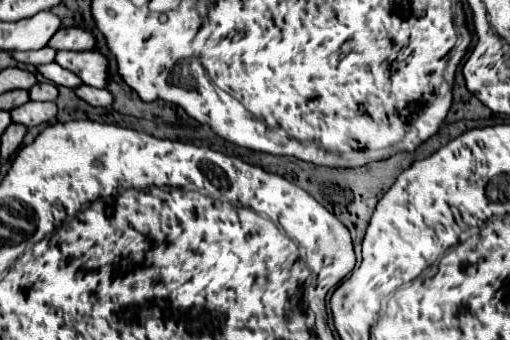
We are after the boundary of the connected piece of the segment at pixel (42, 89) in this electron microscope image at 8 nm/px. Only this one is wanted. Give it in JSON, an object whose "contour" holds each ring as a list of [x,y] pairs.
{"contour":[[[44,82],[44,84],[36,84],[30,88],[30,98],[32,100],[40,100],[40,102],[46,102],[46,100],[56,100],[58,98],[58,88],[50,82]]]}

